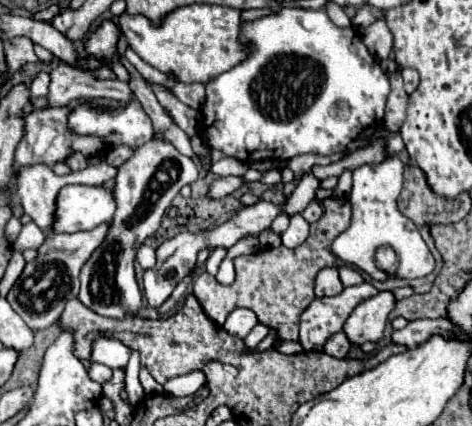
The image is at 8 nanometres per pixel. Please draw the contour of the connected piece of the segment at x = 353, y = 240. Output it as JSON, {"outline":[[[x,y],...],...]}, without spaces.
{"outline":[[[392,155],[384,163],[378,165],[362,165],[354,169],[354,185],[350,191],[350,205],[352,205],[352,221],[350,227],[338,235],[332,243],[332,251],[336,257],[342,261],[356,265],[360,271],[368,273],[376,281],[386,281],[390,275],[384,273],[382,269],[376,267],[374,253],[378,247],[392,247],[398,255],[398,269],[396,277],[400,279],[416,279],[416,277],[426,277],[434,269],[434,257],[420,237],[418,229],[410,219],[406,219],[398,211],[398,195],[402,191],[402,161]]]}

